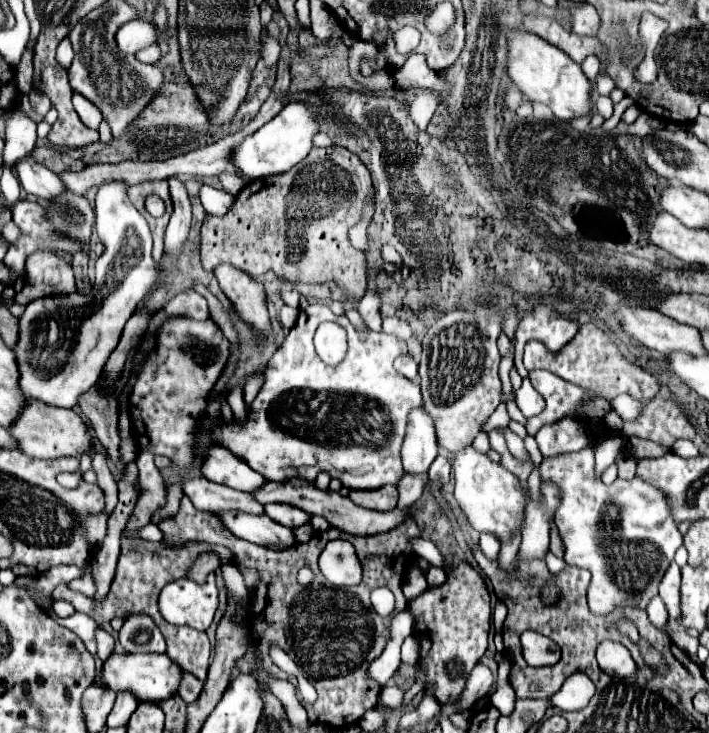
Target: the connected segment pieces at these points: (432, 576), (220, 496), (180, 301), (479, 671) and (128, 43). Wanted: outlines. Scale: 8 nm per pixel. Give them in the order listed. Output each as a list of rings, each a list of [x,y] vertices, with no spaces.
[[[430,567],[428,569],[428,573],[426,573],[426,581],[428,581],[428,585],[430,587],[438,587],[438,585],[442,585],[444,581],[446,581],[446,571],[442,571],[442,569],[438,569],[438,567]]]
[[[204,477],[186,479],[184,493],[192,499],[196,509],[210,511],[216,515],[222,515],[226,511],[242,511],[242,513],[252,513],[252,515],[264,513],[264,505],[258,503],[252,493],[236,491],[232,487],[222,487]]]
[[[188,289],[188,291],[180,293],[180,295],[176,295],[174,299],[170,299],[168,305],[154,315],[154,319],[150,321],[150,329],[148,329],[150,333],[148,333],[148,337],[152,337],[152,333],[158,329],[162,319],[168,317],[168,315],[190,315],[194,319],[206,319],[206,317],[210,317],[206,299],[200,293],[196,293],[194,289]]]
[[[478,663],[474,667],[474,671],[470,673],[470,679],[466,683],[466,691],[462,691],[458,703],[454,703],[454,705],[442,705],[442,713],[444,715],[452,715],[456,711],[470,709],[478,699],[482,699],[482,697],[486,697],[490,693],[492,683],[494,683],[492,671],[486,665]]]
[[[142,19],[124,23],[116,33],[116,45],[124,55],[134,55],[138,49],[148,47],[154,41],[156,41],[156,29]]]

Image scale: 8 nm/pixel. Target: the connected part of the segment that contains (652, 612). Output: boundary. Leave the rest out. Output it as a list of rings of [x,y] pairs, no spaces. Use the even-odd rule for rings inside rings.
[[[654,597],[652,603],[650,603],[650,607],[646,611],[648,611],[648,617],[650,617],[650,621],[652,621],[654,627],[662,629],[666,625],[668,613],[666,613],[666,607],[664,607],[664,603],[662,603],[660,597]]]

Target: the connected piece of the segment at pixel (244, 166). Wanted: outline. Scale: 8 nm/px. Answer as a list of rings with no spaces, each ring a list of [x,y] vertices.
[[[288,101],[274,119],[270,119],[264,127],[260,127],[254,135],[246,137],[242,145],[236,147],[232,157],[234,167],[250,179],[286,173],[310,153],[312,139],[318,133],[318,129],[320,121],[304,101]]]

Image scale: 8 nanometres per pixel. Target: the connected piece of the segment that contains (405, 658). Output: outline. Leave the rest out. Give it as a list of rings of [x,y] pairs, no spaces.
[[[410,635],[410,637],[402,643],[402,663],[416,665],[418,655],[420,655],[420,643],[418,643],[418,639],[416,639],[414,635]]]

